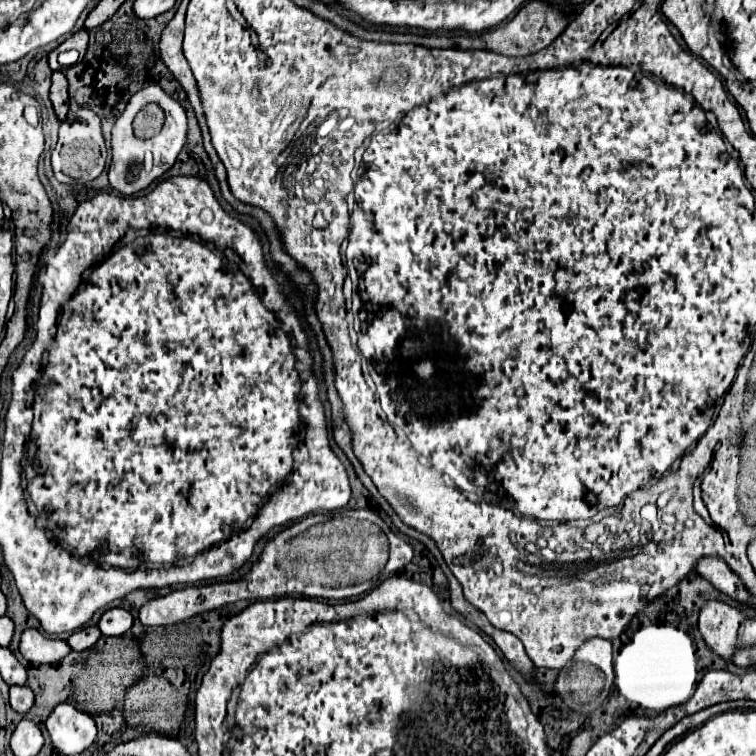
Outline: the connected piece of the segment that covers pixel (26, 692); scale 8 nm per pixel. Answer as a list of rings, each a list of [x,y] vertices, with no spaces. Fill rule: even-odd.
[[[23,685],[23,687],[11,687],[9,693],[11,693],[9,703],[11,703],[11,707],[15,711],[27,713],[33,707],[33,691],[27,685]]]

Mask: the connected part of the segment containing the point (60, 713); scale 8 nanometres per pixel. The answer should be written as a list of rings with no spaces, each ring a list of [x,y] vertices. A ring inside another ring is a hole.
[[[59,703],[45,725],[55,749],[63,755],[83,753],[97,737],[97,727],[91,715],[79,711],[71,703]]]

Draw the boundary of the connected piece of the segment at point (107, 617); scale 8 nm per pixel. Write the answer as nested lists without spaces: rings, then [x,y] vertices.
[[[119,607],[107,609],[97,623],[97,627],[101,629],[103,635],[123,635],[125,631],[131,629],[131,625],[133,625],[131,613],[125,609],[119,609]]]

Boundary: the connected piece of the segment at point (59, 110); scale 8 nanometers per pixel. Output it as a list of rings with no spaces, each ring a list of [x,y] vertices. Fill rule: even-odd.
[[[53,71],[53,77],[51,77],[51,103],[53,103],[53,109],[57,113],[57,119],[63,121],[67,117],[67,109],[69,109],[69,95],[67,95],[67,79],[61,71]]]

